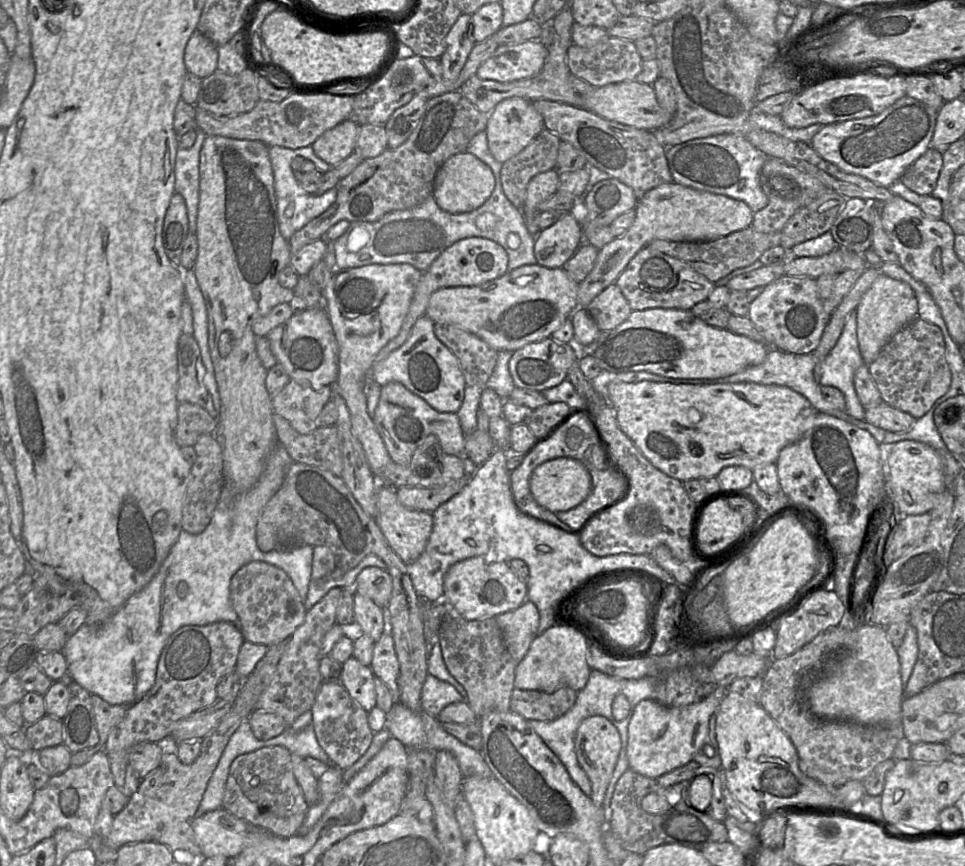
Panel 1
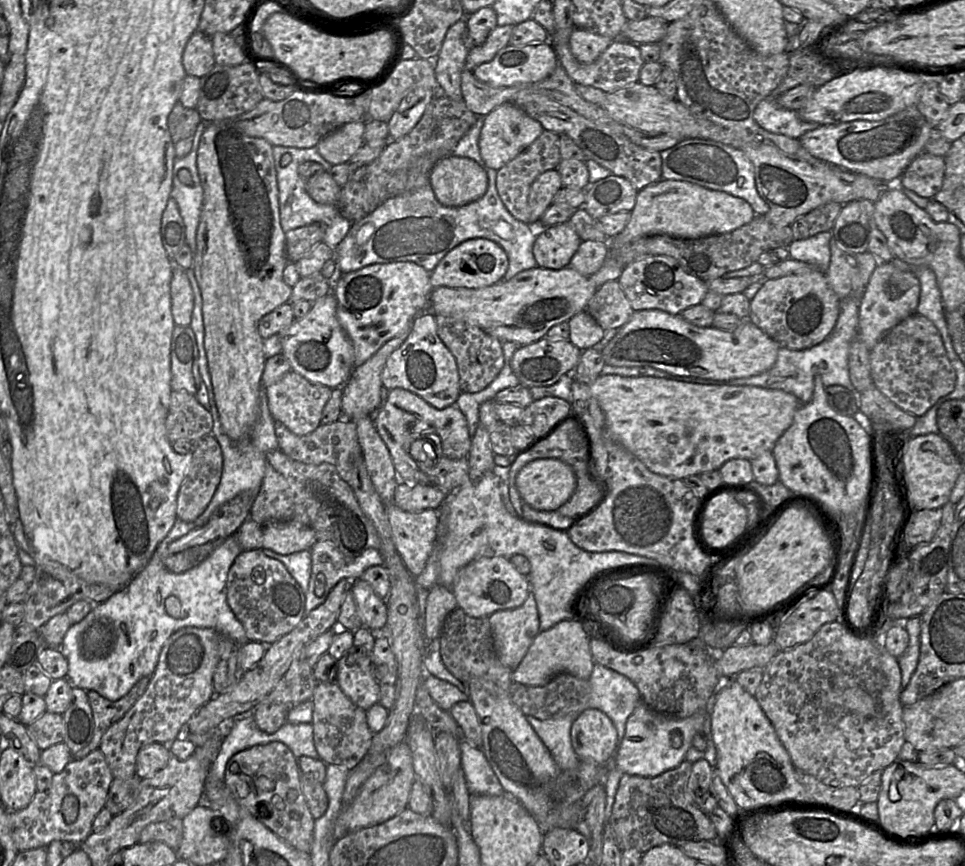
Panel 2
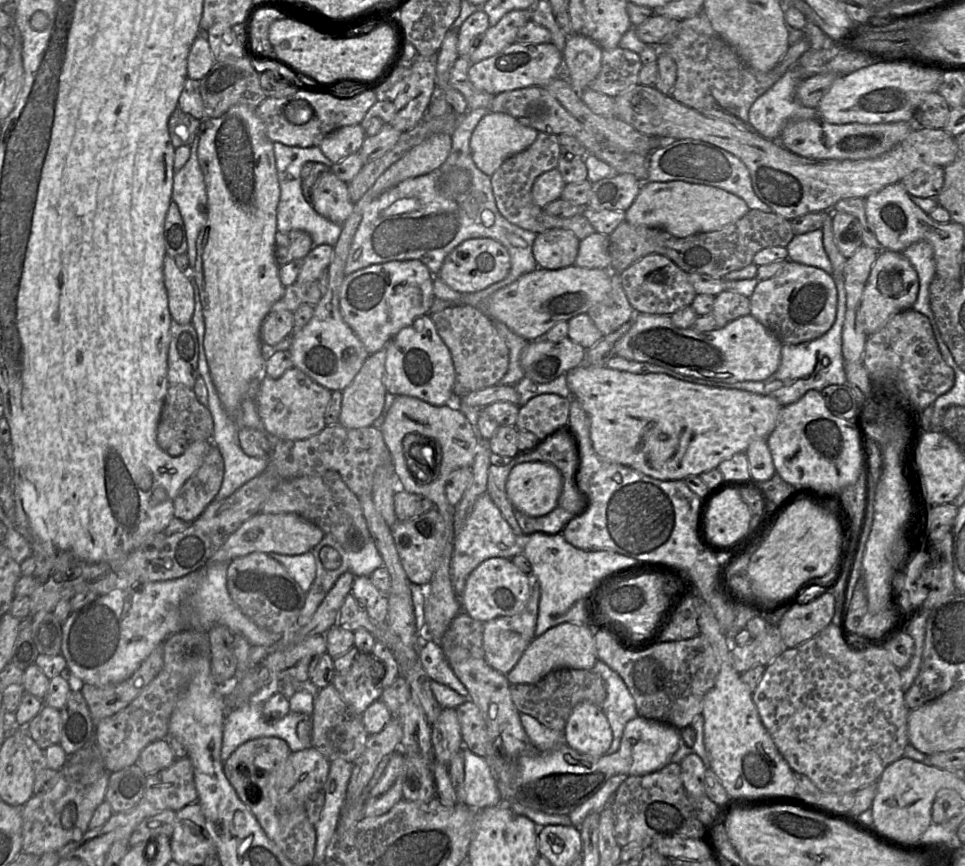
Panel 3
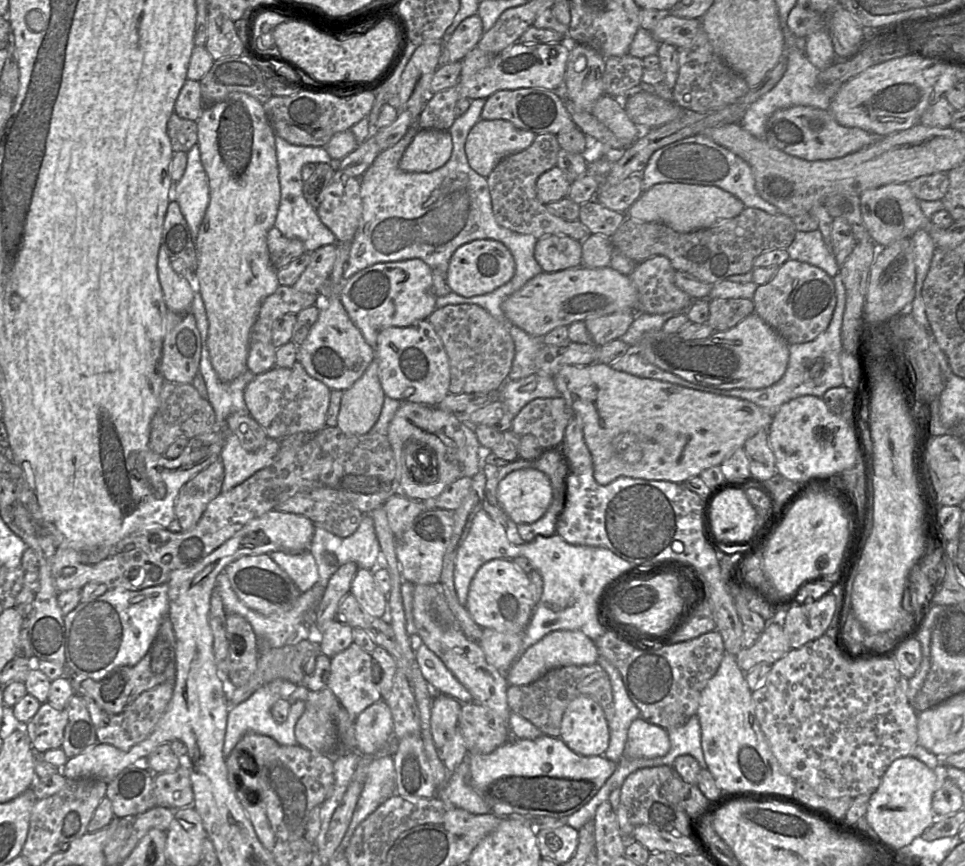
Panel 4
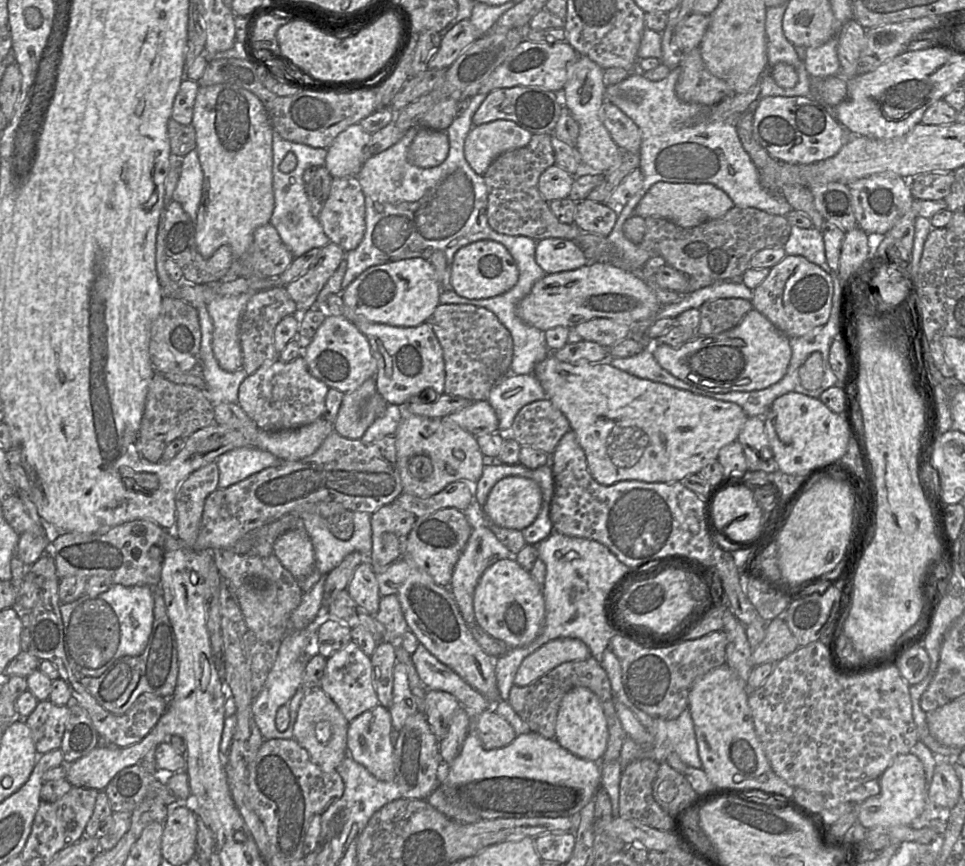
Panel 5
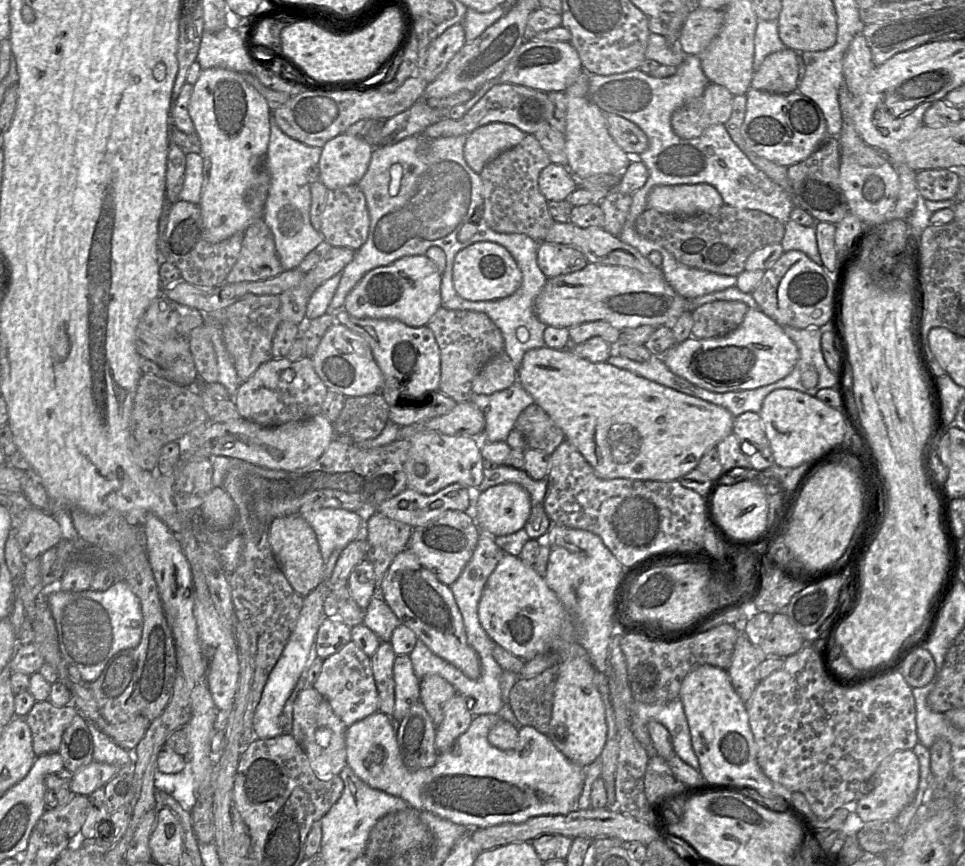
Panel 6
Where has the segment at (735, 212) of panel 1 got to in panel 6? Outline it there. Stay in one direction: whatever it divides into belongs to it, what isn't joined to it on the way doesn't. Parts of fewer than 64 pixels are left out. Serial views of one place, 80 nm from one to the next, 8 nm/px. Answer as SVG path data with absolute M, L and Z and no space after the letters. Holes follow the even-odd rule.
M709 184L655 186L647 198L647 208L678 216L693 216L724 205L719 192Z

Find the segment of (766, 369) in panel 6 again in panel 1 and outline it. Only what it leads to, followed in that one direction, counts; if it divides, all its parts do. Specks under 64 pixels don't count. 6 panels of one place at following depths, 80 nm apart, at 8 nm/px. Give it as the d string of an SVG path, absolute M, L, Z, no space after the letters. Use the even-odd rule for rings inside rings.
M651 308L645 310L632 310L627 319L610 331L605 331L600 334L597 339L598 346L595 349L593 356L597 360L599 366L603 370L610 372L629 372L629 371L647 371L670 378L720 378L736 374L743 371L747 367L762 363L769 351L767 345L756 342L746 336L736 334L729 329L716 328L708 325L700 318L696 317L691 310L670 309L670 308Z

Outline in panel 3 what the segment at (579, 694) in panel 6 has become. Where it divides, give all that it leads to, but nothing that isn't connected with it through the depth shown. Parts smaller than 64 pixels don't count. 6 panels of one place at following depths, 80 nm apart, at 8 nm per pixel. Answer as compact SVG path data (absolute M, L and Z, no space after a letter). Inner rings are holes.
M489 558L468 576L464 591L459 596L462 611L483 623L500 616L517 615L523 611L529 601L532 579L533 577L523 573L510 559ZM589 702L574 707L563 730L563 743L580 754L601 757L612 740L611 727L600 707Z

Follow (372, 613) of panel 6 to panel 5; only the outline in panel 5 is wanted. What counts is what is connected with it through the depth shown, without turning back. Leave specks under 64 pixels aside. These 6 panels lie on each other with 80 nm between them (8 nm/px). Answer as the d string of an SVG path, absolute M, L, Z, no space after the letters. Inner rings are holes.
M395 595L381 597L375 618L385 629L384 641L399 642L402 635L409 630L398 598Z

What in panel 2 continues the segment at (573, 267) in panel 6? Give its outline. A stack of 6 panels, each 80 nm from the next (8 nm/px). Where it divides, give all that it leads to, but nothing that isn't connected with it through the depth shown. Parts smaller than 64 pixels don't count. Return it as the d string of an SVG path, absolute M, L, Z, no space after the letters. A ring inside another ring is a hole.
M569 222L541 227L537 230L533 245L537 266L553 270L569 267L581 242L582 240Z

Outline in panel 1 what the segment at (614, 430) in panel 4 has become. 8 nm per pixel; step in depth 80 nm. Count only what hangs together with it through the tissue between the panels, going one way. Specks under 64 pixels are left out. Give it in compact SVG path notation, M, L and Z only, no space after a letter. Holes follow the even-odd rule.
M643 380L635 383L612 382L608 386L608 401L615 409L616 420L621 431L627 435L643 456L666 475L684 482L690 479L717 476L727 466L740 465L751 470L760 465L775 463L780 451L798 441L811 427L818 413L812 404L801 394L786 386L763 385L757 383L725 383L712 385L671 384Z

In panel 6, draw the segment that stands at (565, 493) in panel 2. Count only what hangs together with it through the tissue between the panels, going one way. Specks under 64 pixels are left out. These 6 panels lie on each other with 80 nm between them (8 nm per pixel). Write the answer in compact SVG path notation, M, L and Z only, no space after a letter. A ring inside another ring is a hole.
M515 483L498 484L480 493L476 523L493 537L513 534L524 528L531 512L528 492Z

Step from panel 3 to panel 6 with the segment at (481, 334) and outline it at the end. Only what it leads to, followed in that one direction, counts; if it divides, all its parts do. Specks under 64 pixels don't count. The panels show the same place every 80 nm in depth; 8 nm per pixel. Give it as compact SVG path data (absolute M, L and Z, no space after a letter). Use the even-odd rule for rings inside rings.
M443 306L427 325L433 332L440 350L441 378L439 391L456 403L469 401L472 381L493 357L504 352L504 339L499 328L484 313L451 310Z

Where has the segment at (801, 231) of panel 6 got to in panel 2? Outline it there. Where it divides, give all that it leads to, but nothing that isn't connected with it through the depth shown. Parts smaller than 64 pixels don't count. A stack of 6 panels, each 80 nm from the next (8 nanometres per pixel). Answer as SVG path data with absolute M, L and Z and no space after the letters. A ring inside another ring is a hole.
M831 231L820 232L806 239L793 240L787 247L789 258L805 262L826 272L830 264Z

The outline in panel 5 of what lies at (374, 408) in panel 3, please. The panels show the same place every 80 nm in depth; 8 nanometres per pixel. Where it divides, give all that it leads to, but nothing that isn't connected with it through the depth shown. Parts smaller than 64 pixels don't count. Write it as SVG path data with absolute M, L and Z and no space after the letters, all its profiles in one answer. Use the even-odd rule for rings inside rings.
M376 377L367 379L353 391L344 393L334 430L348 439L361 439L368 425L365 402L377 392Z

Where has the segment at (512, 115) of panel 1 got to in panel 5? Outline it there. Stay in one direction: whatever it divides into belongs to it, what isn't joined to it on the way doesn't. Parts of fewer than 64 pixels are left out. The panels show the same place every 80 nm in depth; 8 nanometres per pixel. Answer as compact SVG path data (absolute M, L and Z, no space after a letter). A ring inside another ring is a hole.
M509 120L473 126L464 143L464 157L472 170L483 176L499 155L528 145L532 136Z

